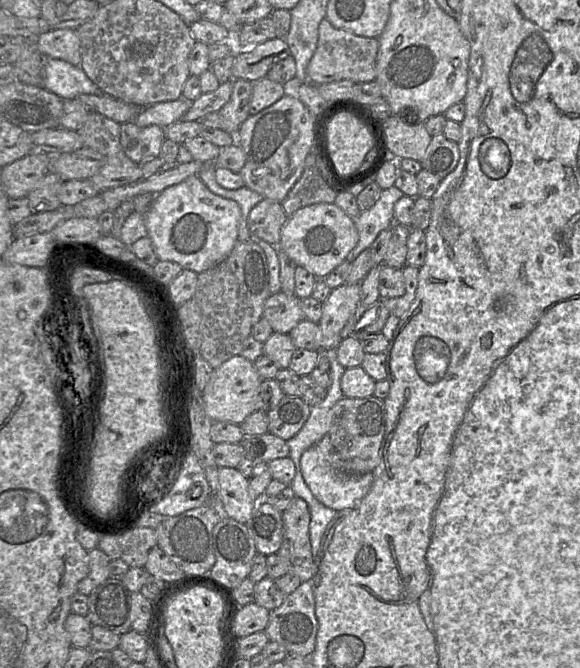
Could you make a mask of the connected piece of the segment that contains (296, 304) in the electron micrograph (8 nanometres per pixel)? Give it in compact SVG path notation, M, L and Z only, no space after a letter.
M282 291L270 294L264 302L263 316L274 332L289 334L304 319L301 299Z

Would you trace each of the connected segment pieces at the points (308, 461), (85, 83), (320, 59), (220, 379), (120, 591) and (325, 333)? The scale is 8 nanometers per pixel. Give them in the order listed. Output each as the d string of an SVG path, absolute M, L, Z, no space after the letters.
M328 435L303 452L300 459L303 478L319 502L336 511L355 507L370 491L374 482L373 473L346 473L333 466L333 451Z
M44 57L45 78L43 88L62 99L75 99L80 94L101 94L80 66L64 60Z
M324 18L319 25L316 51L308 64L307 80L315 85L341 80L351 80L354 83L374 81L377 76L378 49L379 42L377 38L358 36L335 28Z
M235 355L212 370L203 390L203 402L205 413L213 422L230 422L240 425L247 416L260 409L260 384L263 379L258 374L254 362L242 355Z
M110 575L88 595L88 611L85 615L91 626L101 626L118 635L131 631L130 592L122 582L122 576Z
M342 284L331 290L322 302L319 326L319 349L338 347L340 332L355 314L360 302L359 284Z

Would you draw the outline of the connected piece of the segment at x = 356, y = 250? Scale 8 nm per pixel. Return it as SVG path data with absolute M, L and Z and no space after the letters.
M394 185L384 189L372 208L361 211L357 217L352 218L358 232L358 242L347 255L347 261L352 263L364 249L370 247L380 231L395 224L394 204L403 195Z

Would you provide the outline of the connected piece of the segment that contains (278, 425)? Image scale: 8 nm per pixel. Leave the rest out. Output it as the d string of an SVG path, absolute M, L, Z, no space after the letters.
M284 395L280 402L267 412L268 432L289 440L302 428L310 410L311 407L300 396Z

